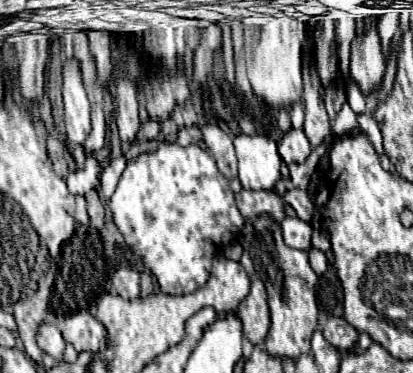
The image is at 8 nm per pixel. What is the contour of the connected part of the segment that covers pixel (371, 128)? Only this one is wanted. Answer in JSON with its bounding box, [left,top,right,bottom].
[358,115,382,149]

